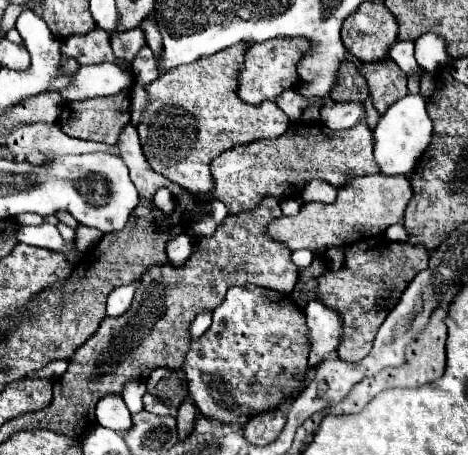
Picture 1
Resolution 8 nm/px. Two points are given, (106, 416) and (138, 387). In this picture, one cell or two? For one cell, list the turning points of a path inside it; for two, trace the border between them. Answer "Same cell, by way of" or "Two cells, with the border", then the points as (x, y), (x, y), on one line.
Two cells, with the border (122, 395), (123, 400), (125, 401), (125, 404), (127, 405), (127, 408), (129, 408), (129, 410), (131, 411), (132, 415)

